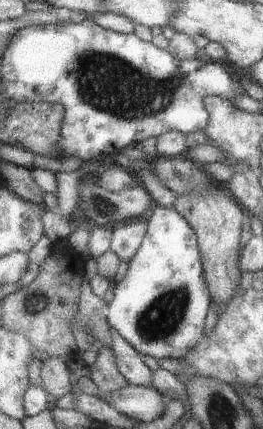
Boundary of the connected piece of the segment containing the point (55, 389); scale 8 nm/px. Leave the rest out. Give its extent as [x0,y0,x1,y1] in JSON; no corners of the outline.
[40,357,71,399]

